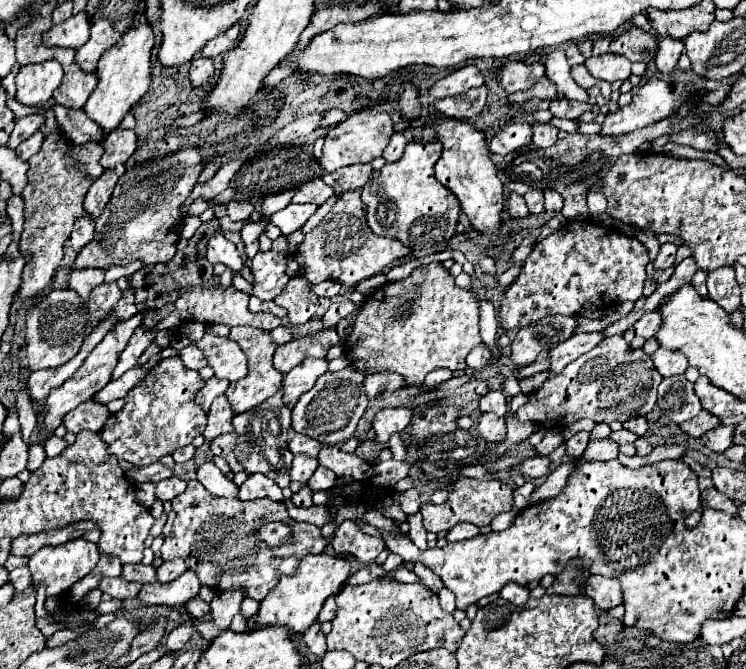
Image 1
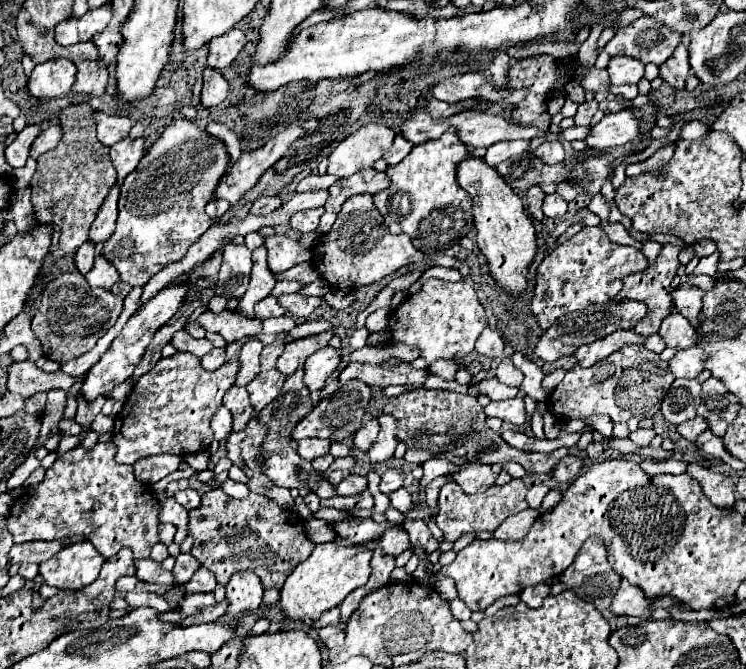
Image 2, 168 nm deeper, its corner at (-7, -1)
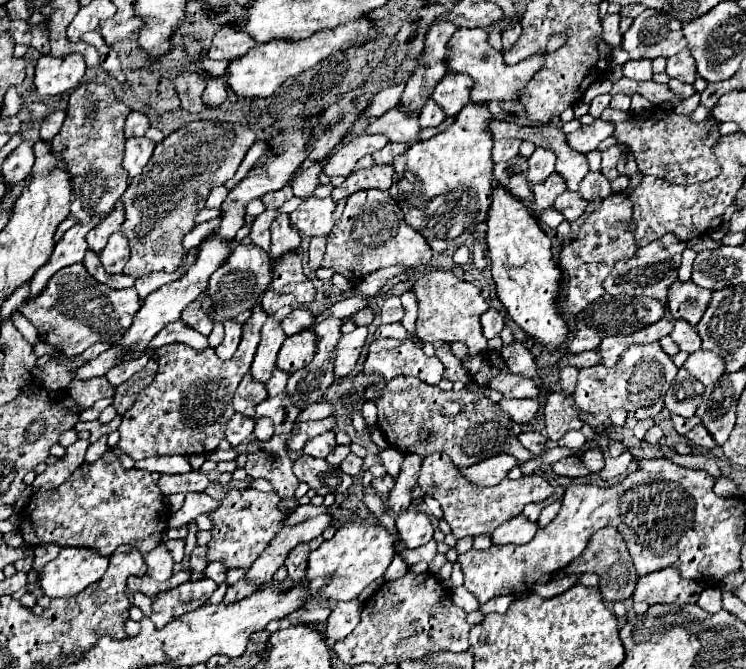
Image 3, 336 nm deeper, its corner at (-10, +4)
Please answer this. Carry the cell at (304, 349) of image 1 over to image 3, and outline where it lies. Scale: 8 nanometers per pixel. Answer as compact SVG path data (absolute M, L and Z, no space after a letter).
M301 331L285 339L277 357L277 367L281 371L295 373L297 369L309 365L313 361L313 355L315 355L315 335L313 331Z

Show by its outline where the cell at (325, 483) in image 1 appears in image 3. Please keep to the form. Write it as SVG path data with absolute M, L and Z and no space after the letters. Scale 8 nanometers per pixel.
M351 453L351 455L339 465L339 469L341 469L343 473L349 473L351 477L357 477L359 471L361 471L361 463L363 463L363 459L357 457L355 453Z

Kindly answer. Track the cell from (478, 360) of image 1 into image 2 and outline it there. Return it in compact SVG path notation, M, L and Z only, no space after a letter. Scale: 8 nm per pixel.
M486 328L480 338L476 340L476 352L482 354L482 356L488 356L492 360L500 358L502 352L504 352L504 342L502 342L502 336L492 330L492 328Z

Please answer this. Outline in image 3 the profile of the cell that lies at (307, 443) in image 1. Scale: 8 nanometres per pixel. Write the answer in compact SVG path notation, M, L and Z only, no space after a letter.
M329 431L329 433L323 433L315 439L311 439L305 447L303 447L303 453L309 455L309 457L327 457L333 449L335 449L335 433Z

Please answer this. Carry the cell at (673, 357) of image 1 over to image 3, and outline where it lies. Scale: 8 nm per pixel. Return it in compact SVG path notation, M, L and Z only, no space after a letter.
M695 351L689 355L689 359L683 365L695 379L699 379L703 385L711 385L719 381L719 377L725 373L725 361L719 359L719 355L711 351Z

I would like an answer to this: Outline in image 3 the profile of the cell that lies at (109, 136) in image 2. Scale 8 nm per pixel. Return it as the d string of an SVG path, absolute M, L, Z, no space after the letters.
M131 111L127 117L127 125L125 125L125 135L127 137L139 137L145 135L145 131L151 127L147 115L139 113L139 111Z

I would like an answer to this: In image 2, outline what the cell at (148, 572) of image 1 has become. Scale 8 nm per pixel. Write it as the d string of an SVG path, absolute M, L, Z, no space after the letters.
M150 558L146 560L136 560L136 576L144 582L154 582L154 584L174 584L172 572L162 570L162 566Z

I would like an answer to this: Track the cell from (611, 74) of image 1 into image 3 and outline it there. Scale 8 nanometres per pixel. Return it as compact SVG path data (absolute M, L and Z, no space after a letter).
M641 59L641 61L629 61L623 65L623 73L629 79L635 81L649 81L653 77L653 69L651 69L651 61Z

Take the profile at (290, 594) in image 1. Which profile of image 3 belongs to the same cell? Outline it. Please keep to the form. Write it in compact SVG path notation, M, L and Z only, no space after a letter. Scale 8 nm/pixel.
M363 521L363 523L343 525L337 529L333 539L323 541L319 549L311 551L305 579L313 579L319 575L333 575L331 585L319 591L319 597L327 597L333 601L355 599L359 591L363 591L363 587L385 575L387 567L395 557L395 541L397 537L377 523Z

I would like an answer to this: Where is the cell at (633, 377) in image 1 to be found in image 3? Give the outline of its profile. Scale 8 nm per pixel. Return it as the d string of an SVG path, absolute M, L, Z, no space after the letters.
M659 343L635 345L629 347L615 367L595 365L579 371L577 389L573 393L577 407L585 415L609 415L619 407L625 407L635 419L657 417L663 409L663 397L673 377L677 375L677 367L673 359L661 349Z

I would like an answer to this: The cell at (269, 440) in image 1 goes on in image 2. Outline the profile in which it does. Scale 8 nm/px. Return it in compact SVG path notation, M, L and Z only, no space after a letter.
M298 368L292 376L286 378L284 388L280 392L280 396L276 400L272 400L272 404L268 404L266 408L262 408L256 414L256 420L260 424L264 424L268 428L264 442L260 446L258 452L258 462L262 466L262 472L276 484L276 486L284 486L284 488L308 488L312 492L316 492L320 498L330 498L334 496L334 486L322 478L322 474L314 472L314 468L310 466L310 462L302 460L298 456L298 452L292 448L292 430L296 426L296 422L300 418L304 418L310 410L312 410L312 400L308 390L302 384L302 368Z

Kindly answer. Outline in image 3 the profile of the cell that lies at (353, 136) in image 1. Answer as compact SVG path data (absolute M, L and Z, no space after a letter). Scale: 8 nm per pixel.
M363 135L357 137L353 141L349 141L347 145L343 145L335 155L329 157L327 165L323 167L323 173L327 177L333 175L351 175L355 163L367 155L367 153L375 153L377 149L383 149L387 145L387 139L383 139L383 135Z

